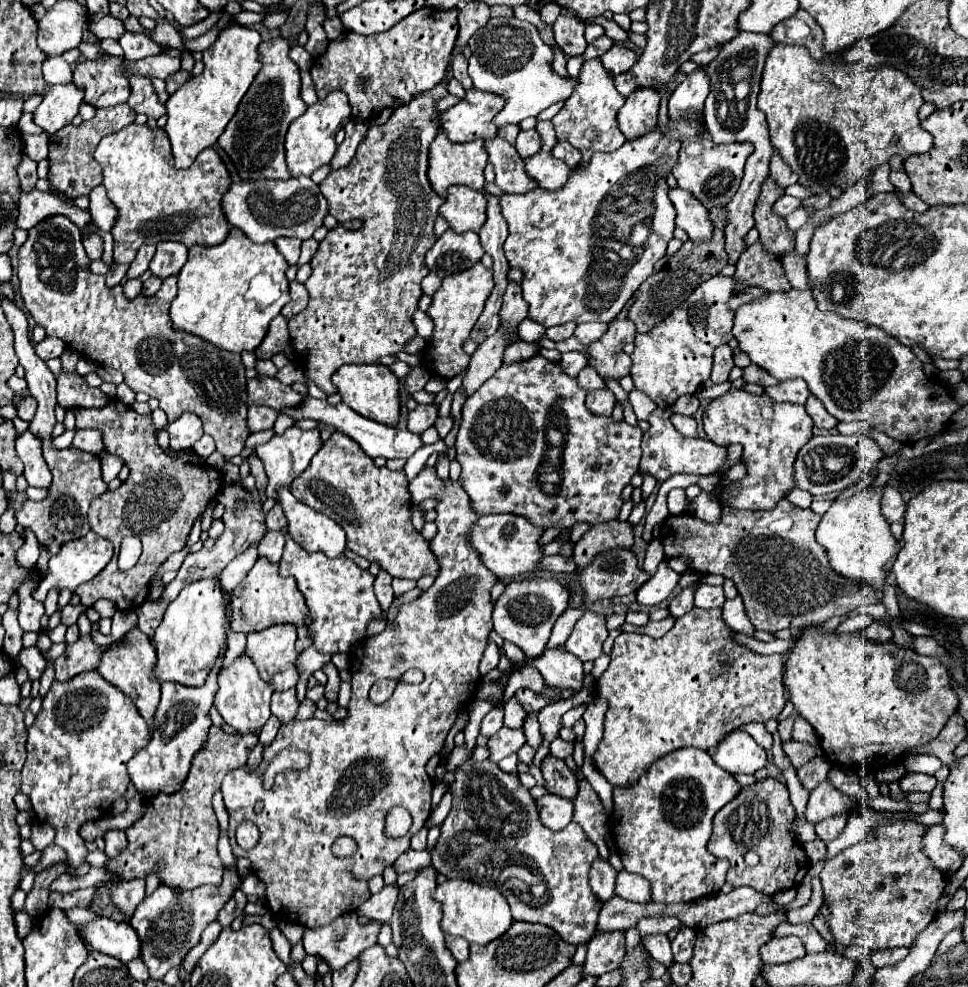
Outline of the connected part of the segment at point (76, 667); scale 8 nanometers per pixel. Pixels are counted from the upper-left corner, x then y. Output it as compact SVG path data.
M84 614L78 620L78 628L80 628L78 642L68 644L66 652L54 660L54 676L58 682L66 682L82 672L94 670L102 658L104 650L88 638L90 622Z

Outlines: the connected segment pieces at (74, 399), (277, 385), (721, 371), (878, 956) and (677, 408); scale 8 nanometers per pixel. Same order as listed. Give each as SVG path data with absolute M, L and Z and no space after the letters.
M60 370L56 378L58 378L58 406L68 410L106 406L108 396L98 388L90 388L82 376Z
M258 374L256 378L248 380L248 404L250 406L264 404L282 412L284 408L300 406L304 400L306 396L300 396L298 392L292 390L292 386L282 384L278 378Z
M728 344L716 348L714 352L714 366L712 366L712 376L710 380L714 384L720 384L720 382L726 382L728 380L728 374L730 370L734 368L734 360L732 360L732 348Z
M908 948L878 950L878 952L872 952L872 964L874 964L876 968L888 966L888 964L896 964L896 962L900 962L902 958L906 958L906 954L908 954Z
M684 394L672 404L672 412L684 414L684 416L692 416L698 410L698 406L700 404L698 404L698 398L694 394Z

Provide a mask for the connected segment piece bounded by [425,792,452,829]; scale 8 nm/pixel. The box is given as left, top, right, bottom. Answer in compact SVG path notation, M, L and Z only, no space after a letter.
M447 792L441 799L440 803L434 811L431 812L427 819L425 826L430 829L434 826L440 825L448 816L452 807L452 795Z

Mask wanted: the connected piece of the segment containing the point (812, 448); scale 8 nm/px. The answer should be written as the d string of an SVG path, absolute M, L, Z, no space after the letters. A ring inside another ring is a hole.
M868 434L814 436L798 452L798 458L794 464L794 470L796 470L794 478L796 478L798 488L810 492L812 496L842 492L844 488L856 484L864 472L874 470L882 456L884 456L882 450L878 448L878 444Z

